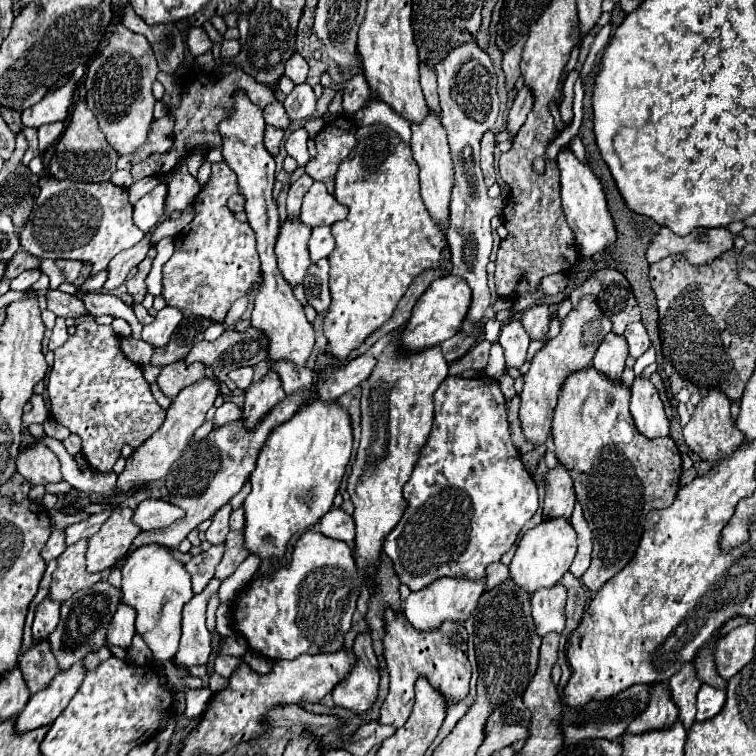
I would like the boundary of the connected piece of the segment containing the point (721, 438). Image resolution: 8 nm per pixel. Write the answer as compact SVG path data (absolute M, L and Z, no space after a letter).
M709 390L707 396L697 404L691 420L687 422L687 426L683 428L683 438L687 442L687 446L699 454L701 458L705 458L707 462L717 462L719 458L727 458L727 454L731 454L731 450L735 450L735 446L743 444L743 434L737 430L731 412L729 412L729 398L719 390Z

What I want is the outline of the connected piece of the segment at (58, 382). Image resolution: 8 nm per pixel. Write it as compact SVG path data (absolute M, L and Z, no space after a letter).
M85 318L81 324L77 324L77 332L55 350L55 364L47 376L53 420L81 438L81 454L97 472L111 472L125 444L129 444L131 448L139 448L151 434L159 430L165 420L165 410L155 402L139 364L131 362L119 346L121 338L111 326L101 326L93 318Z

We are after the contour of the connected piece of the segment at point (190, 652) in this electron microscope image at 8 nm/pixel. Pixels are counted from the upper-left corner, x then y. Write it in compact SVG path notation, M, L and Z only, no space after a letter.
M213 578L209 586L191 598L187 606L183 608L183 622L181 622L181 642L177 660L185 666L193 664L207 664L211 654L211 634L205 626L205 606L213 592L217 592L221 586L221 580Z

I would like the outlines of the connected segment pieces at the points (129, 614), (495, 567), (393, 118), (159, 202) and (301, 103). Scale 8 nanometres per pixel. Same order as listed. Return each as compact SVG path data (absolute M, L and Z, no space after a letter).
M121 604L109 624L109 632L107 632L107 640L115 646L121 648L129 648L131 646L131 638L135 636L135 608Z
M503 562L487 566L487 590L491 590L493 586L497 586L499 582L503 582L507 578L509 578L509 568Z
M375 100L371 102L367 108L361 108L355 114L355 122L359 126L371 126L371 124L387 124L389 128L393 128L407 144L411 140L411 130L409 130L409 120L405 120L403 116L399 116L389 104Z
M159 184L149 194L145 194L139 202L135 202L135 206L133 206L133 222L135 222L137 228L147 232L147 230L151 230L155 226L155 222L163 214L165 196L167 196L165 184Z
M299 84L283 100L283 104L285 104L285 110L287 110L291 120L307 120L315 112L317 98L315 98L313 88L309 84Z

